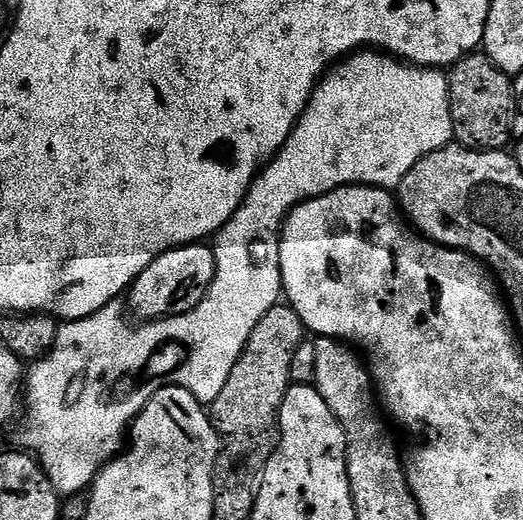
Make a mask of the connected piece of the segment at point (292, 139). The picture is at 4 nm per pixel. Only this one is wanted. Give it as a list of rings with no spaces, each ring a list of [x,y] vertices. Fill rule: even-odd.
[[[365,48],[355,54],[349,54],[347,58],[335,63],[325,73],[324,77],[316,83],[316,90],[310,96],[308,107],[304,109],[302,116],[296,121],[292,135],[288,137],[284,147],[257,174],[255,180],[252,181],[252,186],[248,189],[248,195],[244,198],[243,204],[234,212],[232,219],[215,235],[214,245],[212,246],[212,251],[216,257],[214,280],[210,284],[206,296],[198,304],[198,308],[194,308],[189,314],[174,314],[171,318],[148,320],[143,324],[136,324],[140,326],[131,326],[124,319],[124,314],[126,315],[125,307],[119,301],[111,302],[106,304],[106,308],[102,308],[90,316],[79,318],[73,322],[65,321],[60,326],[52,351],[44,355],[43,358],[37,358],[35,362],[31,363],[30,369],[26,374],[28,415],[25,416],[24,423],[20,426],[20,442],[24,445],[21,447],[27,453],[33,455],[36,461],[40,463],[40,469],[44,471],[44,474],[50,480],[50,484],[56,489],[56,493],[61,496],[76,496],[81,492],[87,491],[95,483],[96,475],[101,473],[104,467],[109,465],[112,459],[121,453],[122,447],[126,442],[126,431],[133,425],[136,415],[142,413],[146,408],[146,404],[152,401],[152,397],[158,394],[162,387],[185,386],[187,390],[195,391],[197,389],[196,385],[200,382],[200,370],[196,367],[196,361],[199,360],[200,354],[206,353],[207,350],[212,350],[211,393],[215,395],[218,392],[222,392],[222,387],[225,386],[227,378],[230,377],[230,372],[234,372],[234,364],[238,364],[238,360],[250,340],[250,332],[254,332],[258,320],[262,320],[262,316],[266,316],[266,312],[270,312],[270,308],[274,308],[281,301],[280,236],[284,219],[291,214],[293,208],[299,206],[302,202],[309,202],[311,198],[328,194],[331,190],[337,190],[343,186],[399,187],[401,180],[410,172],[410,168],[414,168],[414,164],[418,164],[418,160],[422,160],[430,152],[445,149],[452,141],[452,117],[450,116],[450,104],[448,103],[448,75],[443,69],[413,66],[393,58],[387,52],[377,52],[372,48]]]

